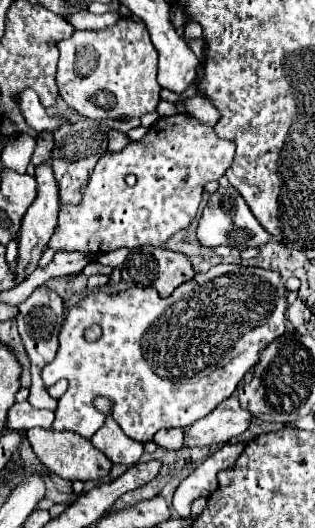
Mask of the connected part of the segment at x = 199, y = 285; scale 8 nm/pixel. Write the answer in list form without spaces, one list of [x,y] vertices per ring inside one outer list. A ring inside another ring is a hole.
[[[216,265],[212,267],[208,273],[196,273],[194,279],[190,279],[188,283],[184,283],[182,287],[178,287],[170,297],[162,299],[158,297],[158,293],[152,289],[152,287],[132,287],[132,289],[126,289],[126,291],[120,291],[120,293],[104,293],[104,291],[88,291],[86,297],[82,297],[76,305],[72,305],[68,309],[68,315],[64,319],[64,325],[62,325],[62,331],[60,331],[60,347],[58,347],[58,353],[54,357],[54,361],[50,361],[48,365],[44,365],[42,369],[42,381],[46,387],[54,385],[58,379],[66,379],[68,381],[68,391],[58,399],[58,407],[56,407],[56,419],[52,423],[52,431],[72,431],[72,433],[78,433],[86,439],[90,439],[102,425],[104,425],[104,415],[98,413],[92,405],[92,399],[96,395],[104,395],[112,401],[112,419],[120,425],[120,429],[134,441],[138,443],[148,443],[154,439],[154,435],[160,431],[160,429],[172,429],[172,427],[188,427],[192,425],[194,421],[202,419],[204,415],[208,415],[214,407],[218,407],[218,403],[222,403],[224,399],[228,399],[234,389],[240,385],[240,381],[244,379],[244,375],[258,363],[260,359],[260,351],[272,343],[274,339],[278,339],[284,331],[286,331],[286,309],[288,309],[288,303],[286,303],[286,287],[284,287],[284,281],[280,277],[280,273],[276,271],[270,271],[270,269],[262,269],[262,267],[244,267],[244,265]],[[90,325],[100,325],[102,327],[102,337],[96,341],[96,343],[86,343],[84,339],[84,329],[90,327]]]

